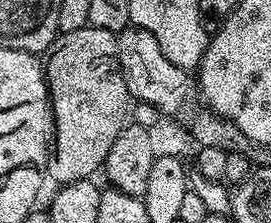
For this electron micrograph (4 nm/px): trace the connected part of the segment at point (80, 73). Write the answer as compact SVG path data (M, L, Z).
M86 25L81 31L69 31L68 33L60 33L52 43L49 52L45 57L45 76L47 78L47 95L51 107L51 116L53 118L53 148L50 150L47 159L46 176L55 180L59 185L68 185L74 181L85 181L94 178L100 170L102 170L105 159L109 155L109 147L113 147L113 139L117 139L117 135L123 129L124 125L129 121L129 105L127 109L127 101L129 102L129 94L125 87L125 79L121 75L121 63L117 59L117 36L114 33L105 31L101 27L93 27Z

